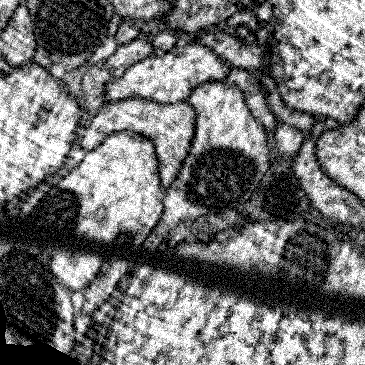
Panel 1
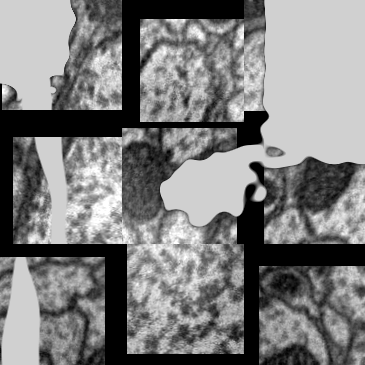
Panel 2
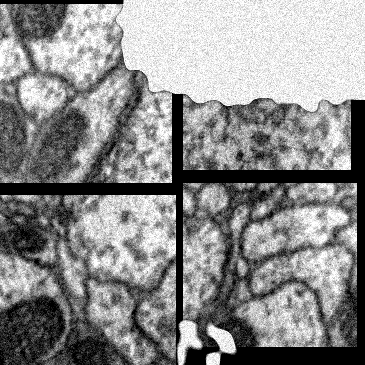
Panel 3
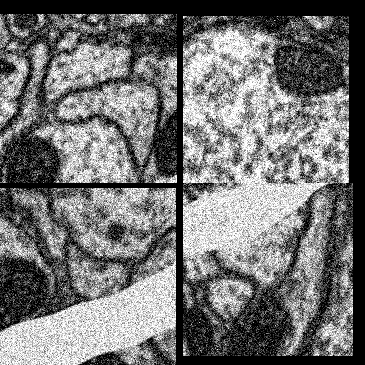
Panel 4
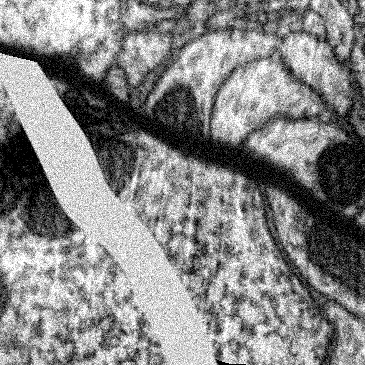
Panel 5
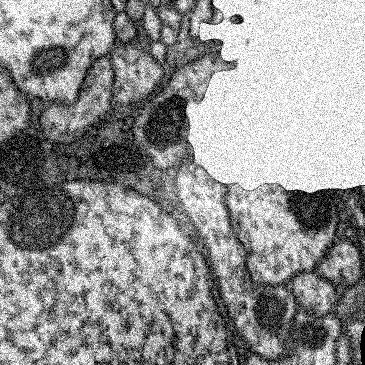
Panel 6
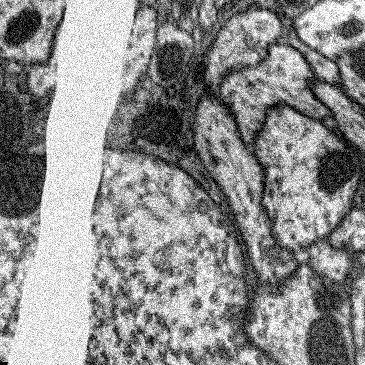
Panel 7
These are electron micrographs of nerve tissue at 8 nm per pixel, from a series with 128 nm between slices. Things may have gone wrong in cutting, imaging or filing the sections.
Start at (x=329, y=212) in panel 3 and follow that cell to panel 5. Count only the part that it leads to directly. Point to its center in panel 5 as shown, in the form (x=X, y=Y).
(x=315, y=61)

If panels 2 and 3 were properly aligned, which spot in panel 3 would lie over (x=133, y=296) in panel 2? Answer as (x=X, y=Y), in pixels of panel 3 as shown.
(x=191, y=142)

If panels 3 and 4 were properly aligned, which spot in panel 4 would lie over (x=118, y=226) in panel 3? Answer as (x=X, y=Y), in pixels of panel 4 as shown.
(x=114, y=206)

